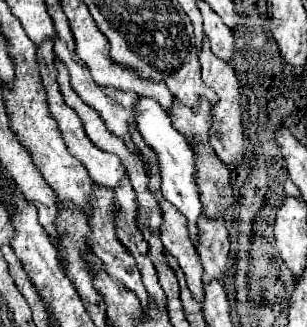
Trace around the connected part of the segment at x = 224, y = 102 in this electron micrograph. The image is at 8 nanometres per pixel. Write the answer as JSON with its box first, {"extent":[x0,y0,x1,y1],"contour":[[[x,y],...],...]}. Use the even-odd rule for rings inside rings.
{"extent":[199,37,249,165],"contour":[[[207,37],[203,39],[203,53],[199,57],[201,71],[203,71],[203,81],[217,93],[219,101],[213,107],[213,137],[211,137],[211,147],[215,149],[217,157],[221,157],[223,163],[227,165],[241,165],[243,161],[249,161],[249,145],[245,141],[245,127],[243,127],[243,103],[241,103],[241,83],[233,67],[229,67],[225,61],[213,55]]]}

